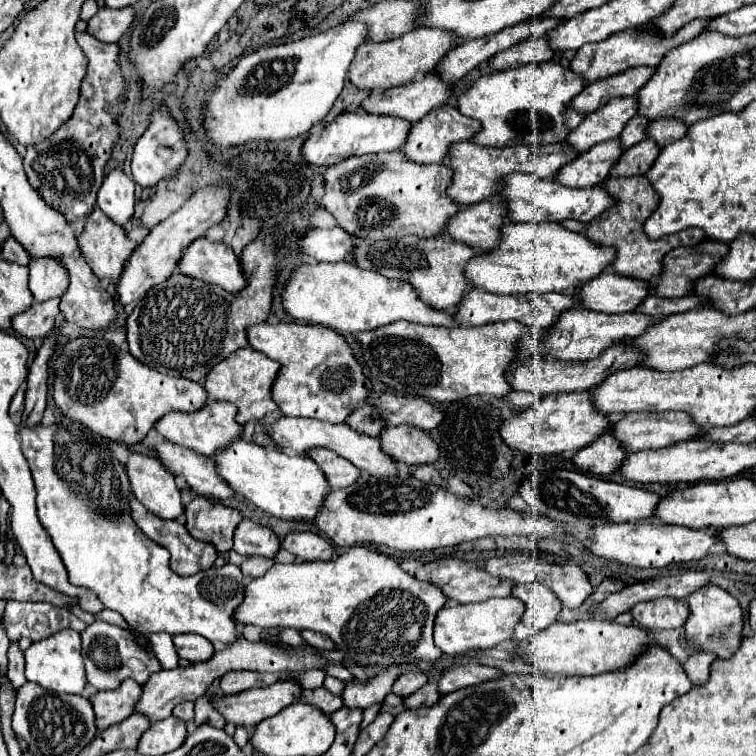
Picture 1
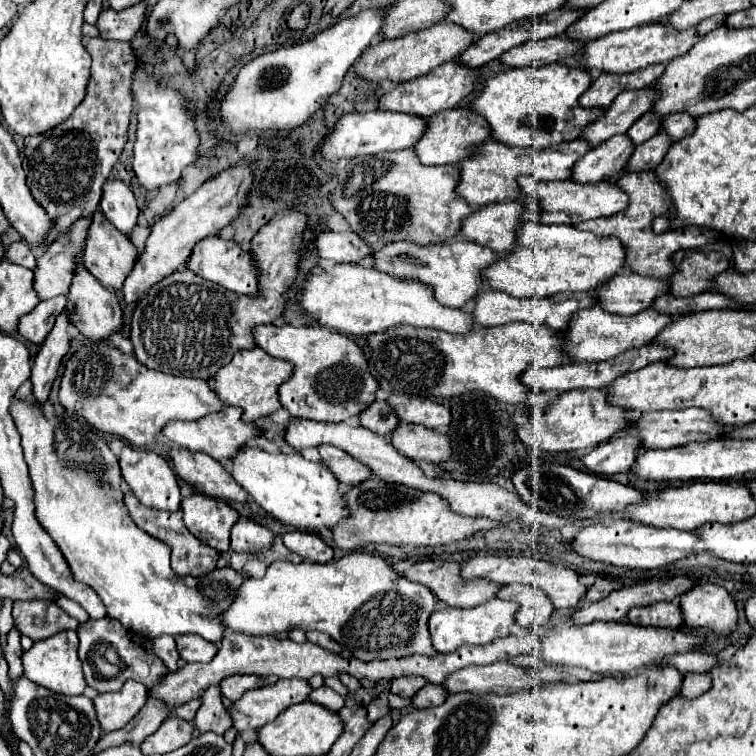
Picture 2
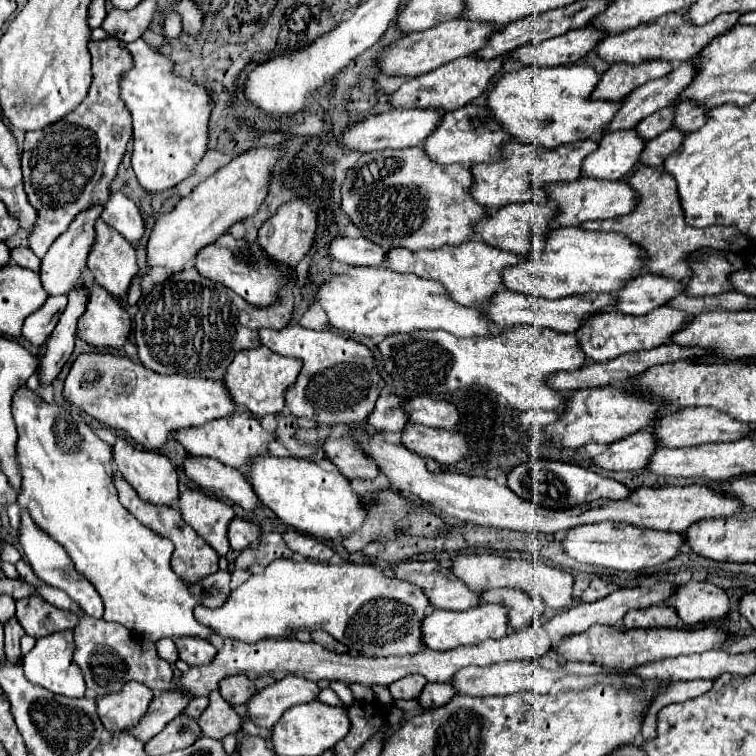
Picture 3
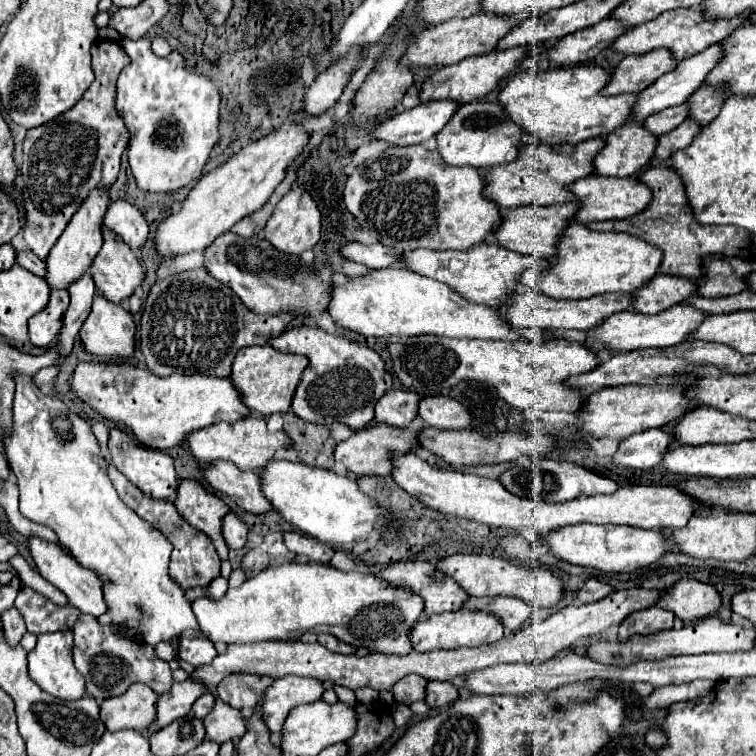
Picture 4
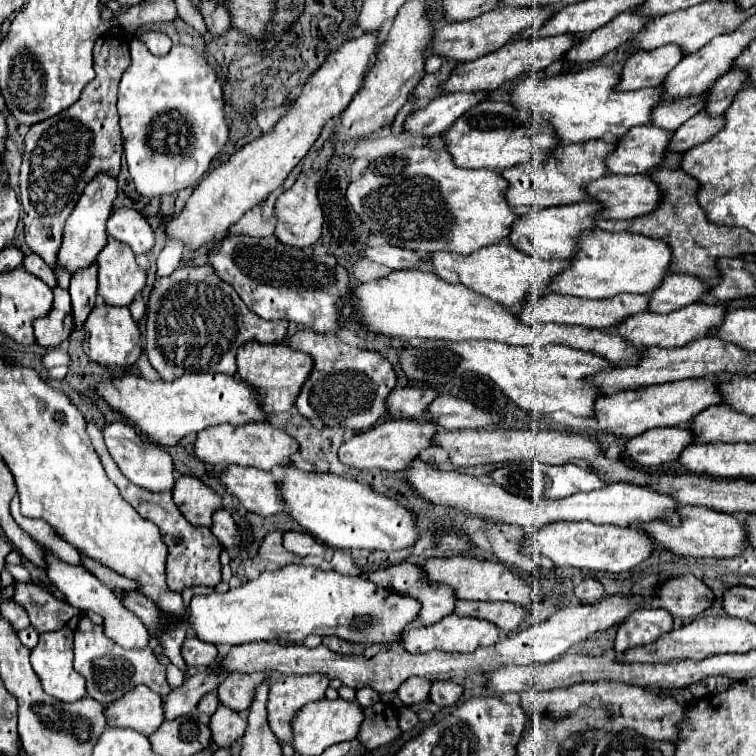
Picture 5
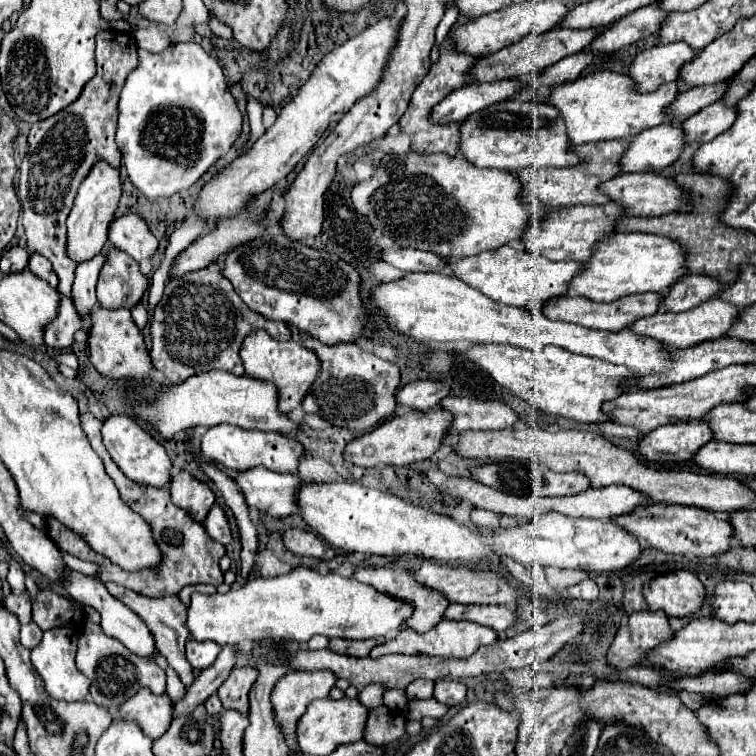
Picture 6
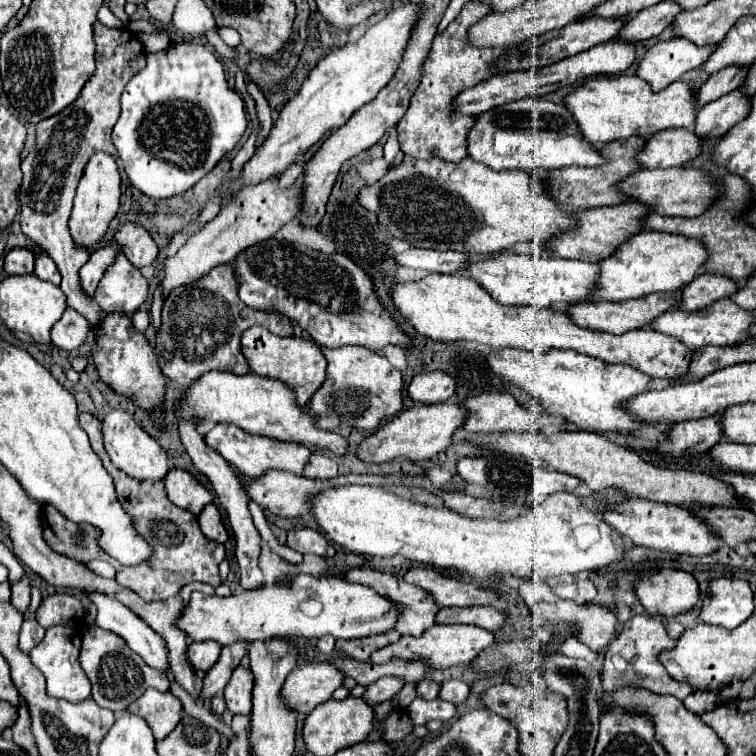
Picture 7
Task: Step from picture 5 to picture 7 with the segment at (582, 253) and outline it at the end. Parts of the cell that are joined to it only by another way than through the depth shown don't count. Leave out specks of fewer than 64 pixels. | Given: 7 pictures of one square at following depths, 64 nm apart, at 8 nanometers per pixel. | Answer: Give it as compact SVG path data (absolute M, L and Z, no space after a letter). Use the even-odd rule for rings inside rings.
M642 232L622 244L618 252L600 262L600 284L594 292L596 300L622 302L630 298L642 298L654 292L672 292L690 284L708 260L706 246L688 236L668 234L668 232Z

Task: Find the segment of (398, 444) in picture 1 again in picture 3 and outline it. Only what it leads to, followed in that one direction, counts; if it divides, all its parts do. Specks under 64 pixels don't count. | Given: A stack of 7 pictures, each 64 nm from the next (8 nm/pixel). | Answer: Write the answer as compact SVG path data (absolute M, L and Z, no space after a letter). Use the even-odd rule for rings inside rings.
M408 424L402 432L402 444L440 464L456 464L468 458L468 438L460 432L436 430L422 424Z

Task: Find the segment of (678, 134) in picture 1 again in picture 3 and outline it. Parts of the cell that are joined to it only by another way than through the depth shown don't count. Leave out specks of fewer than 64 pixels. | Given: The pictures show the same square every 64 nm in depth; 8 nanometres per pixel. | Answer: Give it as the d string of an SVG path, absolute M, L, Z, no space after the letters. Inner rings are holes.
M684 100L684 104L676 104L674 126L686 134L700 130L706 124L706 118L708 118L708 110L700 108L700 104L692 104L692 100Z

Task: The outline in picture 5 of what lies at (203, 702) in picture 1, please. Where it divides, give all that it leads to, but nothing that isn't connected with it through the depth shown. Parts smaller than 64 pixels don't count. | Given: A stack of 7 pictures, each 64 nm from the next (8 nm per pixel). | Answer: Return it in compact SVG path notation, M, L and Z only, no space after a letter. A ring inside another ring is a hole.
M220 704L210 720L210 730L212 730L212 740L220 748L230 748L232 744L236 744L236 740L244 736L246 720L240 718L236 710L230 710Z

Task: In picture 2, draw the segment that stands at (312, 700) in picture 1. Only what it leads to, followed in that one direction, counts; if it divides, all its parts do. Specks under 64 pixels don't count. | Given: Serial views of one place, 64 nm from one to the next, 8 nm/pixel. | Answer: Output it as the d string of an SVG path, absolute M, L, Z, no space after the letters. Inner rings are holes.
M326 686L314 690L314 692L310 694L310 700L312 700L312 702L318 702L318 704L330 708L330 710L336 710L336 712L338 712L340 708L344 708L344 702L346 702L340 694L336 694L334 690L330 690L330 688L326 688Z

